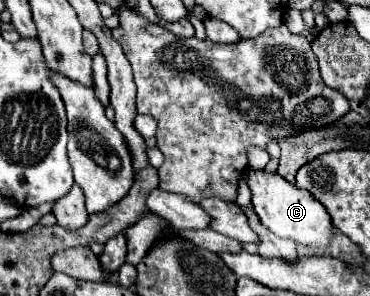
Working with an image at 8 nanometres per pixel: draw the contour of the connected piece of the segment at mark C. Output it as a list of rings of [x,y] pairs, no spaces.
[[[247,169],[245,179],[251,189],[253,211],[259,215],[261,223],[269,231],[273,231],[279,237],[287,237],[287,239],[293,239],[295,243],[309,245],[309,247],[327,245],[331,231],[333,231],[329,213],[325,213],[325,207],[315,197],[311,197],[311,193],[307,189],[299,189],[293,183],[285,181],[279,173],[269,173],[265,169],[261,169],[261,171]]]

